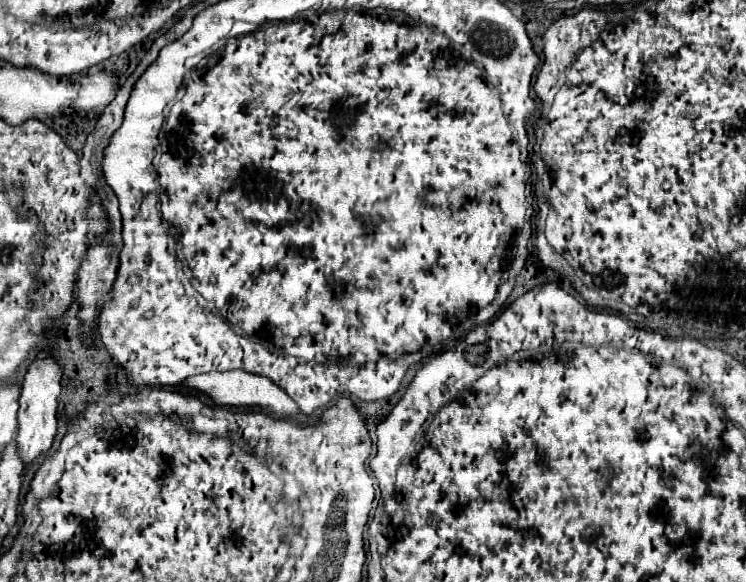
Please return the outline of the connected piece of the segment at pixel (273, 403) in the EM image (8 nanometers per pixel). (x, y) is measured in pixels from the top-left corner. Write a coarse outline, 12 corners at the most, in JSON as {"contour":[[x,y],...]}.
{"contour":[[209,372],[183,386],[215,406],[261,406],[283,418],[299,406],[277,384],[247,372]]}

